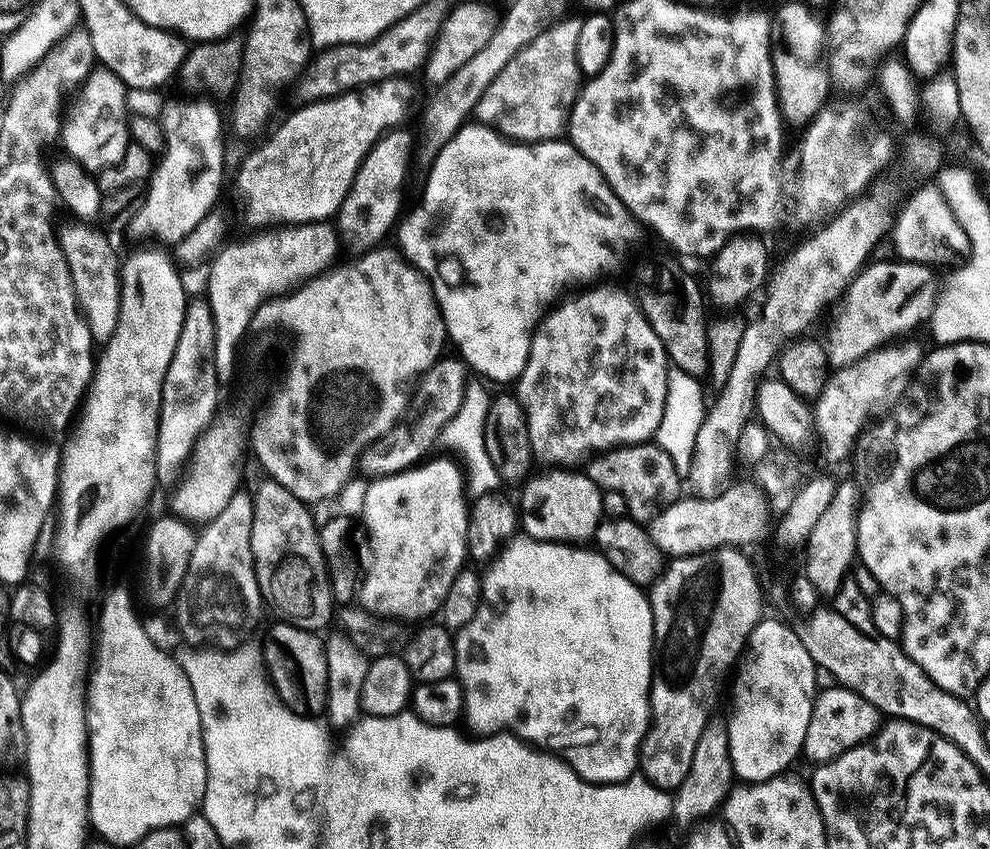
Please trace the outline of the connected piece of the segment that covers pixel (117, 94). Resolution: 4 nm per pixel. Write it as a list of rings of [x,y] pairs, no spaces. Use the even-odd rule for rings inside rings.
[[[97,67],[83,81],[84,90],[80,105],[62,126],[62,141],[71,159],[77,160],[89,174],[99,174],[110,166],[122,162],[122,154],[126,154],[130,143],[128,124],[129,89],[115,74],[107,68]]]

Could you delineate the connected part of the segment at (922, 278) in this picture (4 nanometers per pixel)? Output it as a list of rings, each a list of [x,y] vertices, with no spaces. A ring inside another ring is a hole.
[[[899,258],[891,259],[862,267],[839,301],[835,309],[836,317],[828,328],[828,340],[826,339],[828,364],[833,369],[845,368],[848,364],[858,362],[875,348],[882,348],[903,337],[905,333],[898,326],[904,326],[906,322],[896,320],[906,310],[910,300],[924,300],[926,306],[928,302],[936,302],[940,295],[942,280],[932,273],[935,271],[929,265],[913,264],[910,260]]]

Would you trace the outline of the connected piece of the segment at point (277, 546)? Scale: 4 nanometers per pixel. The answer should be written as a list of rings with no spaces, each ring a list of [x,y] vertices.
[[[263,478],[250,489],[254,522],[250,526],[250,550],[256,567],[256,577],[260,592],[265,601],[277,612],[281,621],[304,628],[307,632],[319,633],[334,620],[334,601],[330,590],[328,567],[320,549],[317,521],[312,521],[312,516],[307,505],[294,498],[284,486],[271,478]]]

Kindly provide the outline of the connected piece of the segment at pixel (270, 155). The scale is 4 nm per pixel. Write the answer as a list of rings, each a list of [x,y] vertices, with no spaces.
[[[404,78],[383,80],[355,92],[341,92],[329,100],[314,100],[300,106],[304,108],[297,112],[290,113],[280,125],[277,123],[271,129],[272,137],[265,144],[258,145],[241,162],[240,173],[236,176],[236,188],[244,203],[245,222],[264,228],[267,224],[297,226],[331,221],[339,213],[368,151],[385,132],[391,132],[405,123],[404,115],[412,100],[412,88],[408,83]]]

